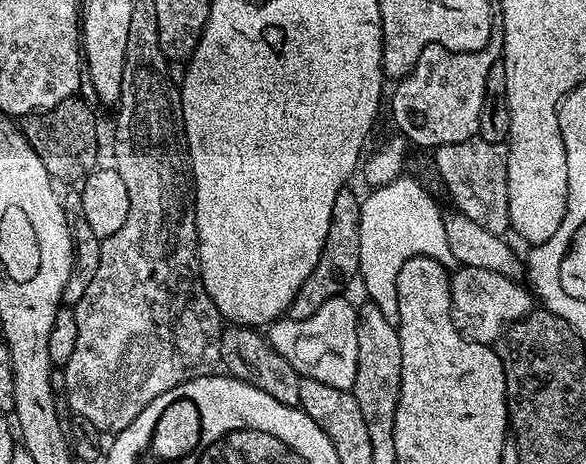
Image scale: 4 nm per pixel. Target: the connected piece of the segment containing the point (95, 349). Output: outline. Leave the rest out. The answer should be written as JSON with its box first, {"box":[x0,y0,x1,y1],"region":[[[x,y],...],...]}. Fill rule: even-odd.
{"box":[62,21,225,433],"region":[[[133,21],[129,25],[129,37],[125,57],[127,58],[127,70],[123,72],[121,81],[121,97],[117,104],[119,120],[115,123],[115,160],[113,166],[121,173],[121,181],[125,181],[125,189],[129,189],[129,217],[125,217],[125,225],[117,229],[108,239],[101,242],[101,259],[97,266],[96,275],[89,283],[84,295],[73,304],[77,317],[77,346],[73,348],[73,357],[69,357],[66,367],[62,368],[63,387],[67,390],[67,403],[74,414],[88,418],[97,425],[97,429],[104,433],[118,433],[125,430],[132,421],[161,393],[169,393],[182,383],[188,383],[194,379],[202,379],[205,375],[216,374],[221,363],[221,337],[225,330],[224,320],[219,311],[213,305],[209,293],[203,284],[203,278],[199,275],[199,234],[195,228],[195,200],[193,187],[189,182],[189,156],[187,154],[187,134],[183,128],[183,106],[179,96],[180,84],[171,76],[169,60],[163,52],[163,43],[159,40],[159,30],[154,21],[139,23]]]}

